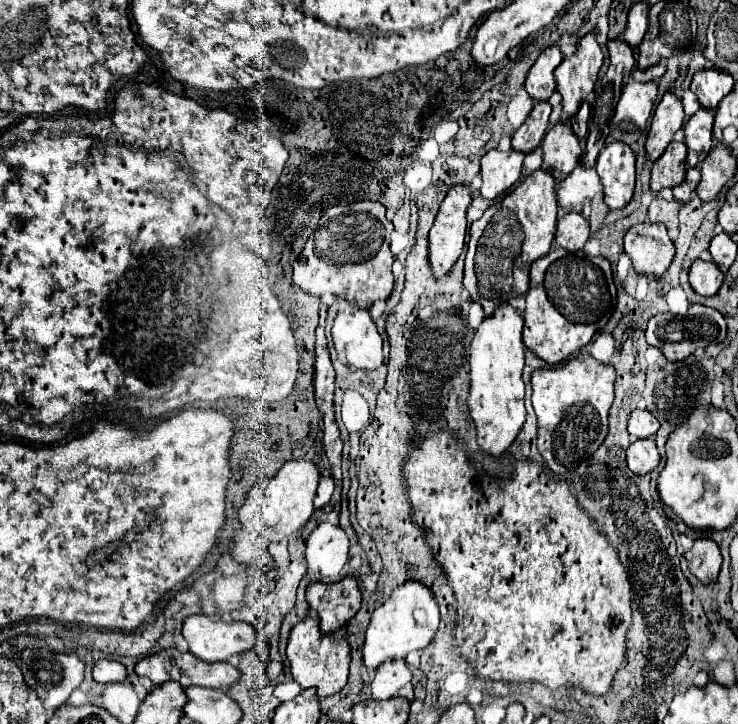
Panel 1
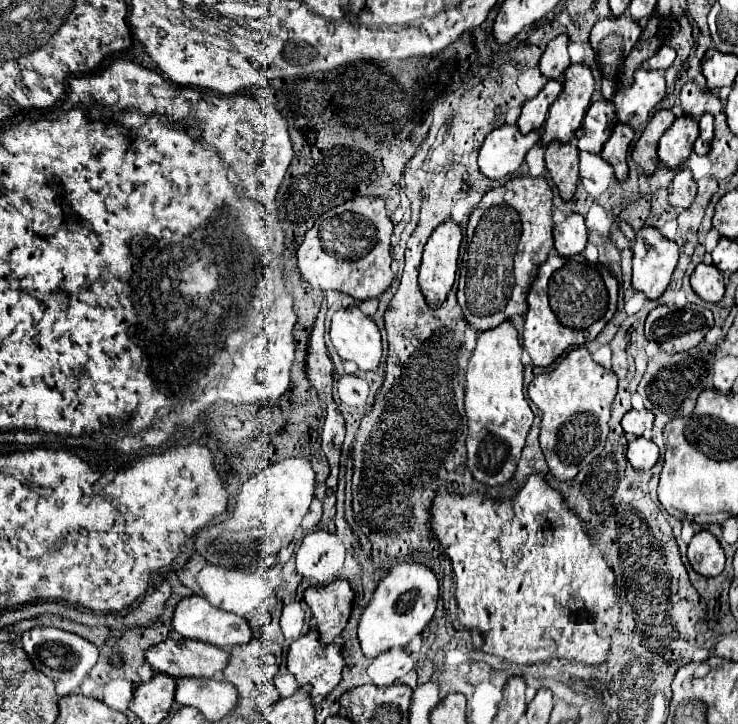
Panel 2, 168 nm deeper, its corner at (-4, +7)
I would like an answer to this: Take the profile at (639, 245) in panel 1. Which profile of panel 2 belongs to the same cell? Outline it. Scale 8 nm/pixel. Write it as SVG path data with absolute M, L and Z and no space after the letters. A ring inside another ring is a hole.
M651 226L641 228L633 242L633 280L631 280L633 290L641 292L647 300L657 300L669 286L671 274L677 266L677 258L679 258L679 248L675 242L661 236L657 228Z

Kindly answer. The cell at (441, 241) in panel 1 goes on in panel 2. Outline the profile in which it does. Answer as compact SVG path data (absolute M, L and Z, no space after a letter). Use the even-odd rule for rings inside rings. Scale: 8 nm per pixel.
M447 220L425 244L419 268L419 288L429 308L439 308L455 282L461 240L463 236L459 224Z

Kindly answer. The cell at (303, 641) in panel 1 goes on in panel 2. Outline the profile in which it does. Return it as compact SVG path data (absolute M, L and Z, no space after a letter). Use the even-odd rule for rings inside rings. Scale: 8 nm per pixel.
M315 630L295 640L289 648L287 670L301 686L311 684L311 698L327 696L341 680L345 666L337 644L321 644Z

